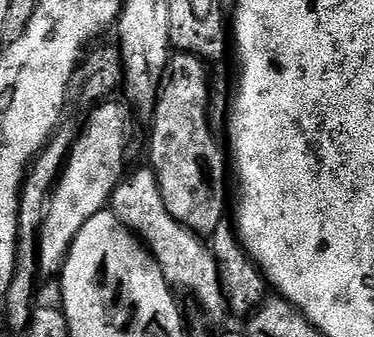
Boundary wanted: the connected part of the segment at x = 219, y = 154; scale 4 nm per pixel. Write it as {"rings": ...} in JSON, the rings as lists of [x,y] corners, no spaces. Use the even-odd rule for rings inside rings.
{"rings":[[[175,52],[167,61],[167,69],[159,87],[159,98],[155,110],[150,113],[151,120],[151,163],[149,168],[155,173],[164,198],[165,210],[177,222],[195,232],[202,238],[210,237],[213,230],[228,215],[227,176],[229,180],[229,156],[218,144],[217,134],[211,129],[211,82],[208,65],[201,58],[188,52]]]}

